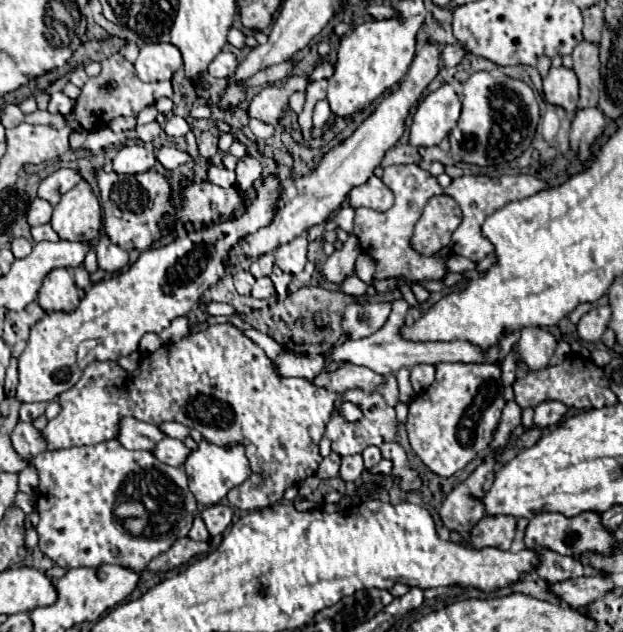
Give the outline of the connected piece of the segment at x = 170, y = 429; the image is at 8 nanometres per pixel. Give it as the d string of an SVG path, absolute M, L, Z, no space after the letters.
M165 422L159 425L159 428L167 436L184 440L190 435L190 429L177 422Z

